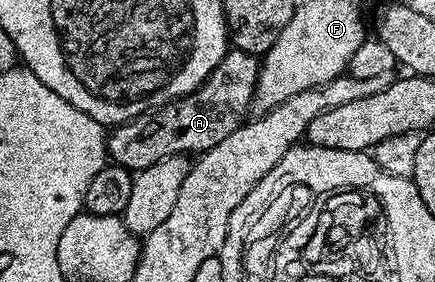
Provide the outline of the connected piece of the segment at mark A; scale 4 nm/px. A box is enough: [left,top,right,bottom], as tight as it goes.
[104,48,259,171]

